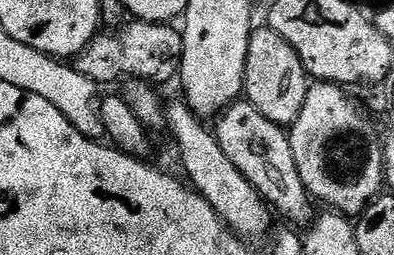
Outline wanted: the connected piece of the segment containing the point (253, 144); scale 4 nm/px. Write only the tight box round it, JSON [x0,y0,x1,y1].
[214,101,318,228]

